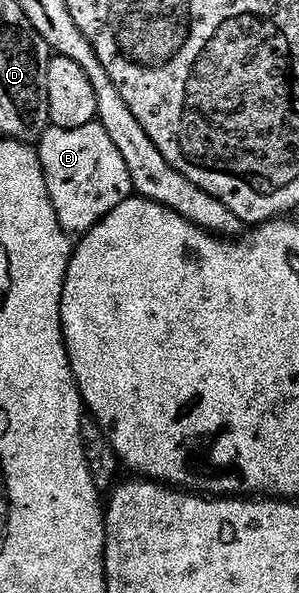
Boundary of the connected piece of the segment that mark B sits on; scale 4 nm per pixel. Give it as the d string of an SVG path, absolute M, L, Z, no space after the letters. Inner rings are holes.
M96 120L83 128L70 130L50 125L39 139L39 153L49 199L53 201L55 212L65 216L61 218L61 227L70 236L88 234L101 219L134 193L131 172L127 172L119 148L115 148L111 136L107 136ZM65 214L78 214L78 218L67 218Z

